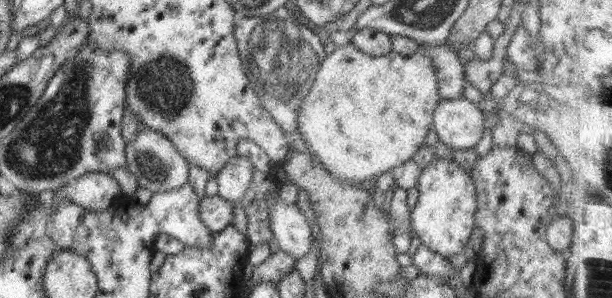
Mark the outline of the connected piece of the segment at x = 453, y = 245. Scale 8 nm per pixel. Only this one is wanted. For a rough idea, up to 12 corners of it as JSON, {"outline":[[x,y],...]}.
{"outline":[[435,156],[410,223],[442,257],[463,253],[477,212],[470,175]]}

